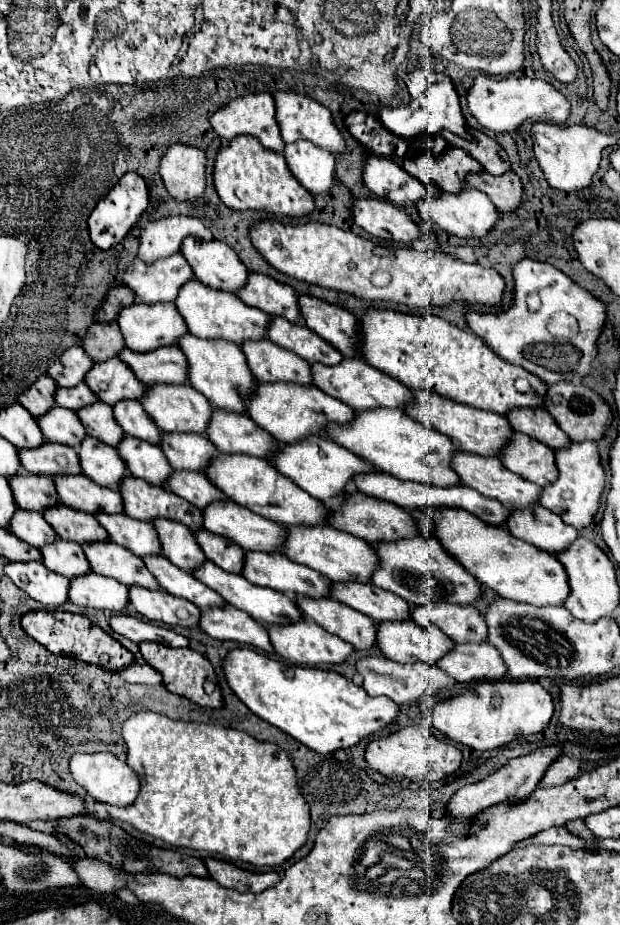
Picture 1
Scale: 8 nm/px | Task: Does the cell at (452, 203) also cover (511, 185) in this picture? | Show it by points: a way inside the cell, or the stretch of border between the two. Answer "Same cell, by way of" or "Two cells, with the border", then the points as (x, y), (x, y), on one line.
Two cells, with the border (466, 187), (484, 192), (489, 197), (489, 200), (491, 200), (492, 205), (495, 205), (495, 208), (501, 213), (501, 215)

